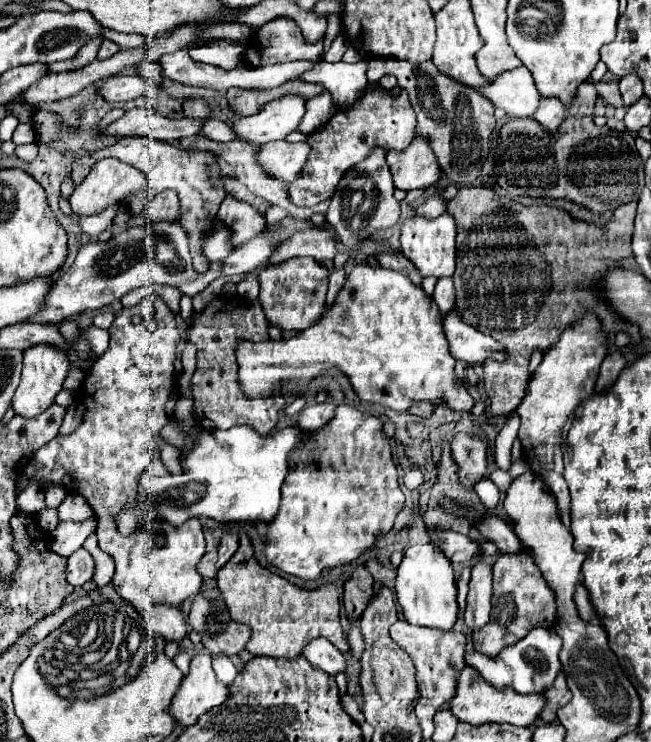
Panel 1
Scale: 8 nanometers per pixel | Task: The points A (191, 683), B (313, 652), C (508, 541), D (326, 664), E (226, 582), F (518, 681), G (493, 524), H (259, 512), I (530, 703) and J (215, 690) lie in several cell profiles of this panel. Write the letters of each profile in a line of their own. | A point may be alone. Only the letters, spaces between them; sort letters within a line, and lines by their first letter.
A J
B D
C G
E
F
H
I

